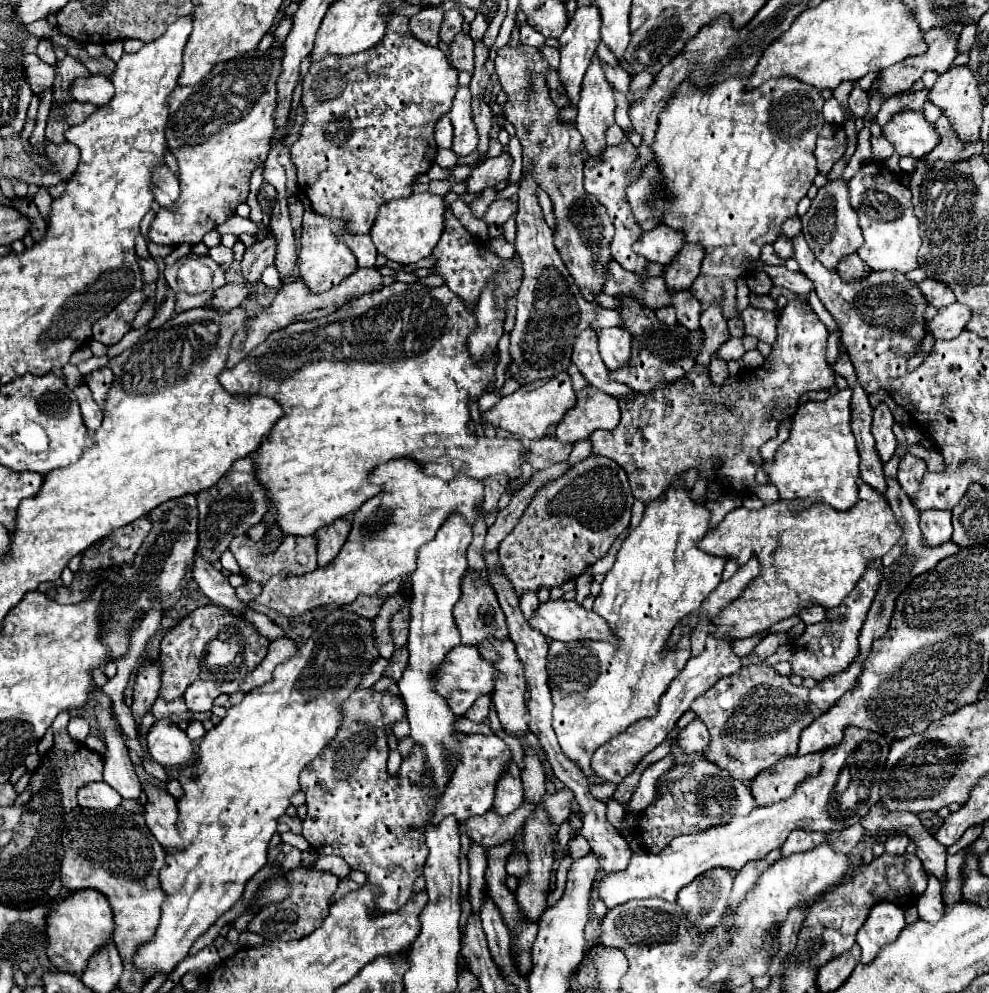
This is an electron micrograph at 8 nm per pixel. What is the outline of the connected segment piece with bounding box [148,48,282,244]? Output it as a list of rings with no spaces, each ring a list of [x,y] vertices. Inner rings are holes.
[[[282,48],[248,52],[214,66],[206,80],[194,86],[174,88],[166,124],[166,144],[178,160],[180,200],[184,198],[186,204],[180,206],[180,200],[176,200],[174,208],[158,210],[150,224],[150,242],[196,244],[206,232],[232,218],[240,202],[246,202],[250,174],[266,160],[270,150],[280,60]],[[226,168],[238,168],[238,172],[226,172]]]

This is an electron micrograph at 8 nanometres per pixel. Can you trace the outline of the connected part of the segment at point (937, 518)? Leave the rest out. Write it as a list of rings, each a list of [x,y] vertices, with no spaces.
[[[926,510],[920,512],[920,528],[928,546],[940,546],[952,536],[952,512],[950,510]]]

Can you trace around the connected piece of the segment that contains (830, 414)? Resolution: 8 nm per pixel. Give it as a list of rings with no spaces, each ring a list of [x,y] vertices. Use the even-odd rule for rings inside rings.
[[[844,388],[828,396],[824,402],[802,404],[790,426],[790,436],[778,446],[774,462],[764,462],[768,484],[778,488],[780,500],[802,500],[802,508],[824,502],[834,510],[852,508],[858,500],[856,480],[860,478],[860,456],[850,428],[850,396],[852,390]]]

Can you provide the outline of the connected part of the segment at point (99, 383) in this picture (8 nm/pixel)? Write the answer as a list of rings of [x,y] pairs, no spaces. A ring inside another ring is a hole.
[[[108,366],[98,368],[98,370],[84,376],[84,382],[92,390],[92,396],[94,396],[96,404],[100,408],[104,408],[104,400],[106,400],[106,394],[108,394],[110,386],[112,386],[112,380],[114,380],[114,374],[112,374],[112,370]]]

